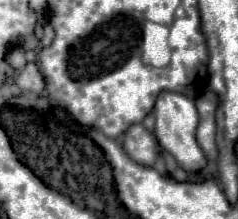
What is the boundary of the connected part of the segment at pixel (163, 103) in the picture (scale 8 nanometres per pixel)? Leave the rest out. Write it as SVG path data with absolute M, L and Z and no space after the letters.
M161 93L157 103L155 103L155 109L153 109L153 115L155 115L155 137L159 141L159 145L175 157L177 165L183 167L185 171L199 171L207 165L207 157L203 153L203 149L199 147L197 139L195 139L195 131L197 131L197 125L199 125L199 115L197 115L197 109L195 109L195 101L191 101L189 97L181 95L181 93Z

